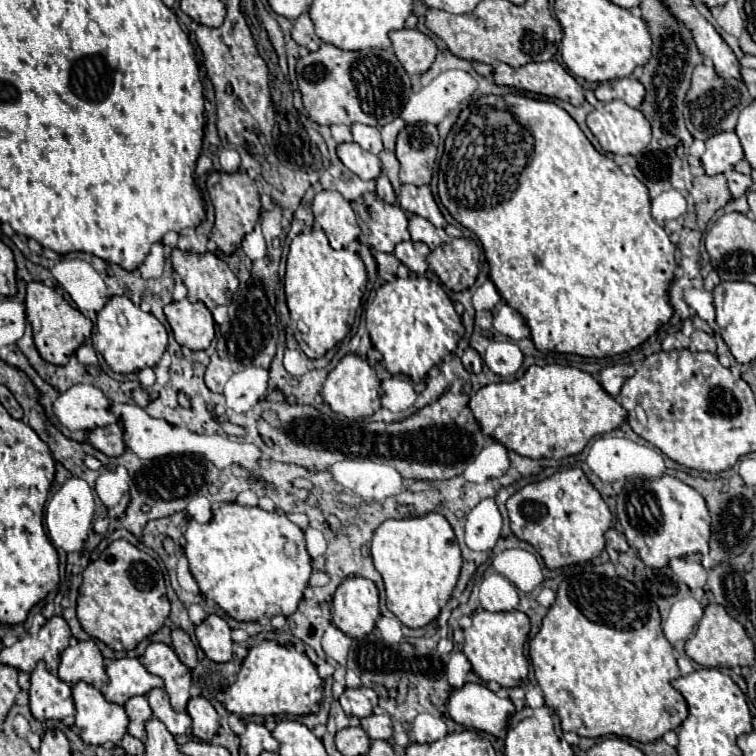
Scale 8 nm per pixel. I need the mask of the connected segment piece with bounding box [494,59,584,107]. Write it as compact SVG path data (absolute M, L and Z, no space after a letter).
M554 59L546 63L526 63L518 69L500 63L494 69L494 81L498 85L516 87L544 97L556 97L568 101L574 107L584 103L582 85Z

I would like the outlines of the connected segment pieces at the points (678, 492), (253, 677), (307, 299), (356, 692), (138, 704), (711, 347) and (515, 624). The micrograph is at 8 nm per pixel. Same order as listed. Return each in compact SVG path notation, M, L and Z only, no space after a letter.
M662 475L658 479L630 479L616 497L616 517L624 527L628 545L638 553L646 567L662 569L670 559L688 553L708 555L710 515L702 495L676 477Z
M262 641L250 647L246 659L242 661L242 669L236 675L236 681L230 685L226 693L224 707L228 713L238 717L246 715L308 715L312 707L322 699L322 679L314 663L296 649L286 649L276 641Z
M314 225L310 233L300 233L292 239L286 259L284 291L290 317L298 330L295 339L307 357L322 357L346 337L356 319L356 309L366 291L366 281L366 267L358 253L332 249L318 225Z
M356 687L356 689L346 689L340 697L340 705L348 717L358 717L364 719L372 715L372 709L376 707L378 697L372 689L366 687Z
M140 695L140 697L132 697L124 703L124 709L126 709L126 715L130 719L130 725L128 725L128 733L140 741L144 741L146 737L146 731L144 731L144 725L146 721L152 717L152 711L150 711L150 705L146 703L146 697Z
M694 331L690 335L690 339L692 339L690 347L694 351L710 351L710 353L716 353L716 343L714 343L714 337L712 335L708 335L704 331Z
M476 611L472 615L472 625L464 629L462 653L468 657L474 673L484 681L496 681L500 687L518 687L528 675L528 661L524 657L524 643L528 639L530 621L522 611L490 613Z

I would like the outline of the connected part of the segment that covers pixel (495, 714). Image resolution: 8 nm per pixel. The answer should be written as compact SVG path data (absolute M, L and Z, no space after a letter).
M466 683L462 689L452 691L446 707L456 723L498 739L506 737L508 721L514 715L510 699L500 699L486 685L478 683Z

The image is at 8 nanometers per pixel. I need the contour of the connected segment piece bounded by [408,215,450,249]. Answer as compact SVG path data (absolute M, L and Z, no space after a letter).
M412 215L410 221L408 221L408 231L412 235L414 241L422 241L426 243L430 249L436 249L438 245L442 243L448 243L450 237L446 235L444 229L436 229L430 221L418 217L418 215Z

